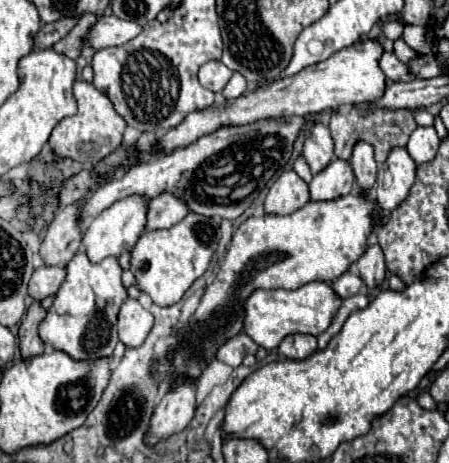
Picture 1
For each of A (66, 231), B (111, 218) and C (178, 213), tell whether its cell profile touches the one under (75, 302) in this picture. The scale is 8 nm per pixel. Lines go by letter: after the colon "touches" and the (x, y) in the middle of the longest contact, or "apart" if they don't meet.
A: touches (74, 256)
B: touches (99, 261)
C: apart

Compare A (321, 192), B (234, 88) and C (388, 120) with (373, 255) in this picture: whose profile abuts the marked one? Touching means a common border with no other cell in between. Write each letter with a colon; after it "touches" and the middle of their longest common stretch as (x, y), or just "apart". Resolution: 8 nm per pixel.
A: apart
B: apart
C: apart

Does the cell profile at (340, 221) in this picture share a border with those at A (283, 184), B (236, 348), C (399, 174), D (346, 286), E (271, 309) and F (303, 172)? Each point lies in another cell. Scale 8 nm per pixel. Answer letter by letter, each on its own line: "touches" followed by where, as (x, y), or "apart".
A: touches (288, 213)
B: touches (225, 343)
C: touches (376, 210)
D: touches (339, 275)
E: touches (273, 289)
F: apart

